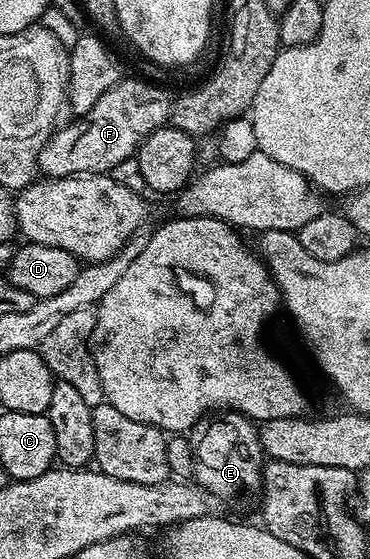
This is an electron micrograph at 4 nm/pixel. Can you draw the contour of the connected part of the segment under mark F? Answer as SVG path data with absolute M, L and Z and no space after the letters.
M119 79L88 113L71 118L71 123L59 126L50 140L44 144L38 154L38 171L47 179L66 179L69 175L105 175L112 170L118 162L135 158L139 145L146 140L148 133L158 127L167 126L170 122L170 109L172 95L162 87L149 83L146 79Z

